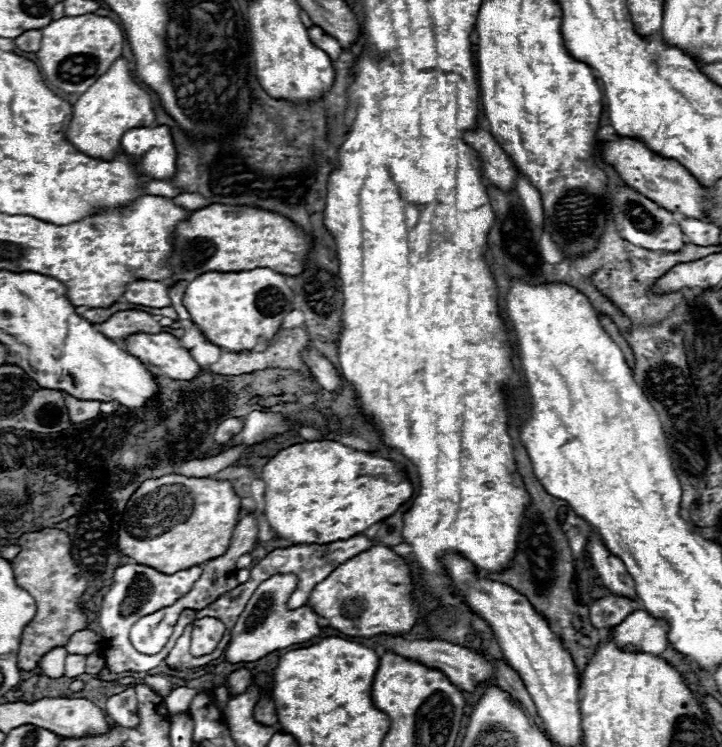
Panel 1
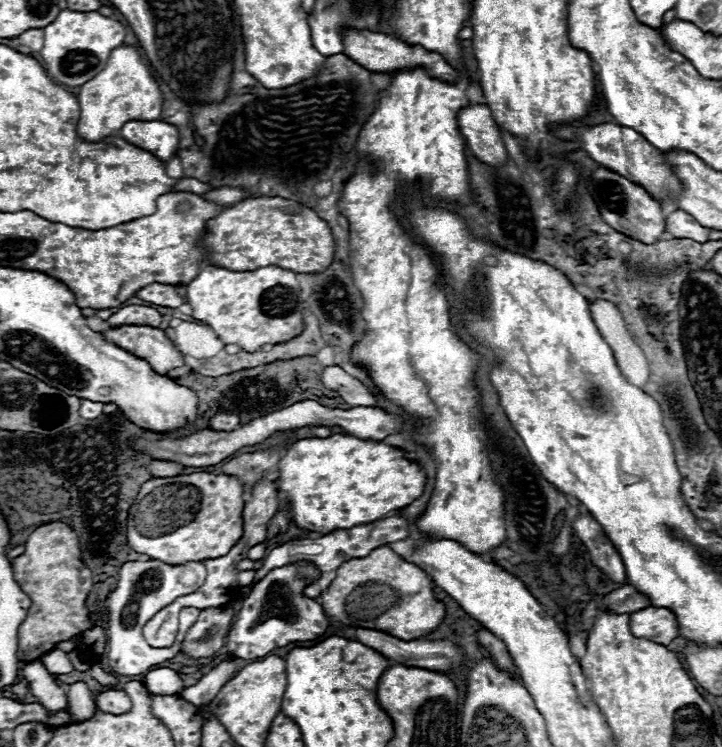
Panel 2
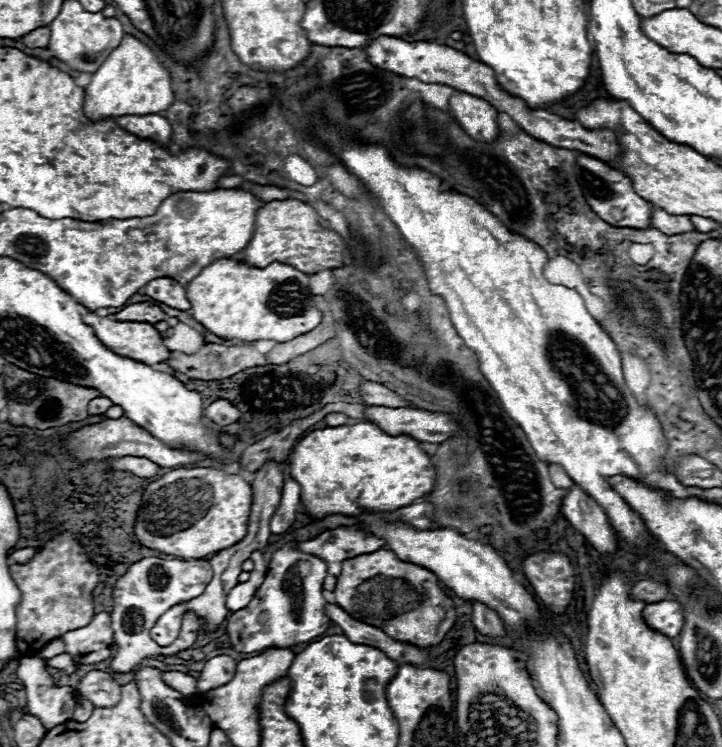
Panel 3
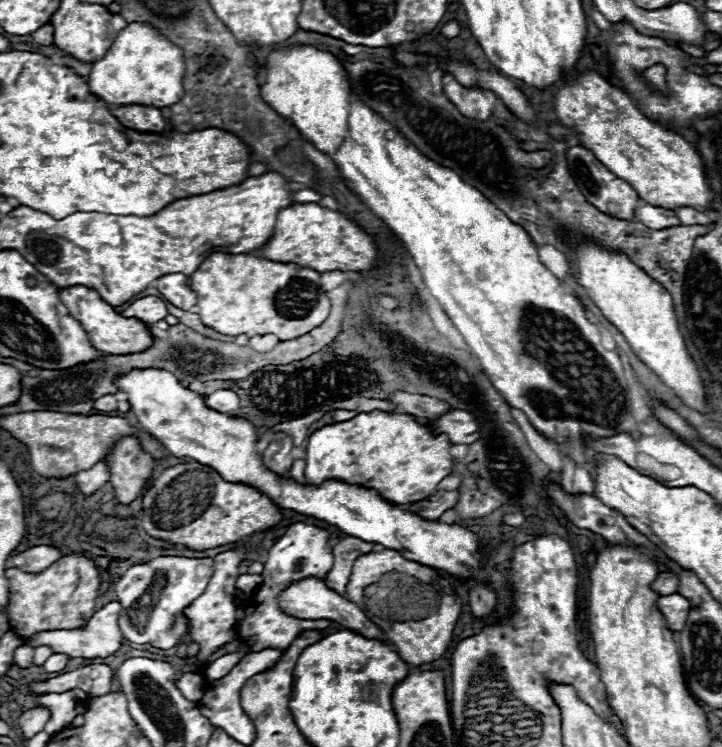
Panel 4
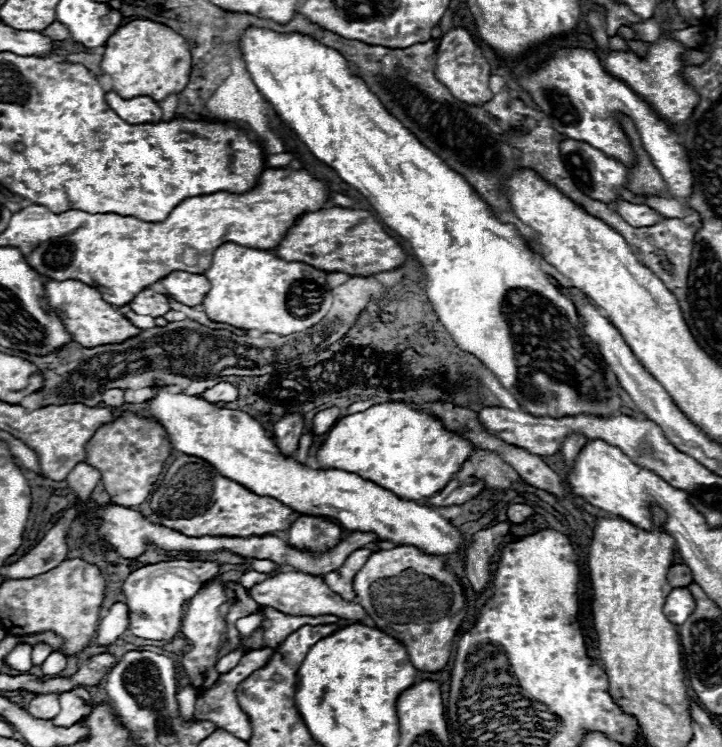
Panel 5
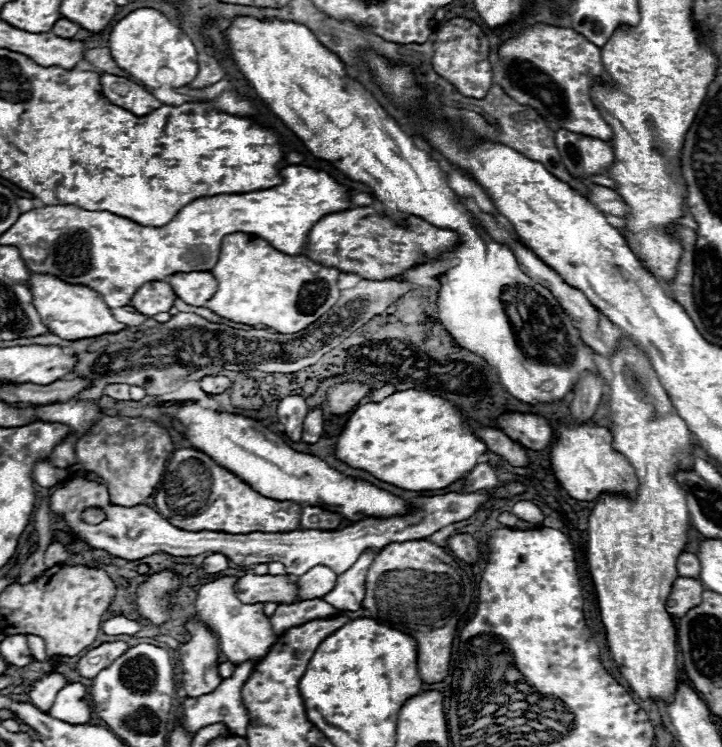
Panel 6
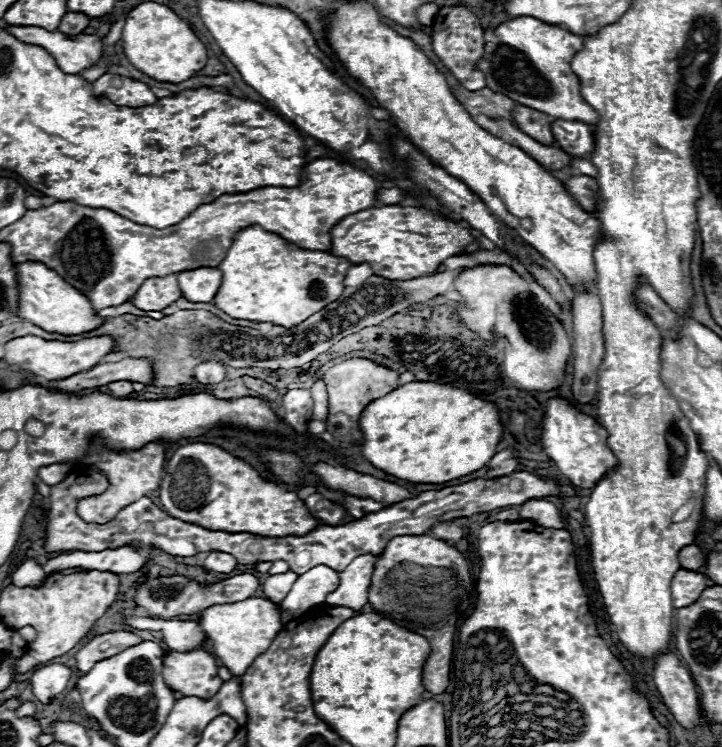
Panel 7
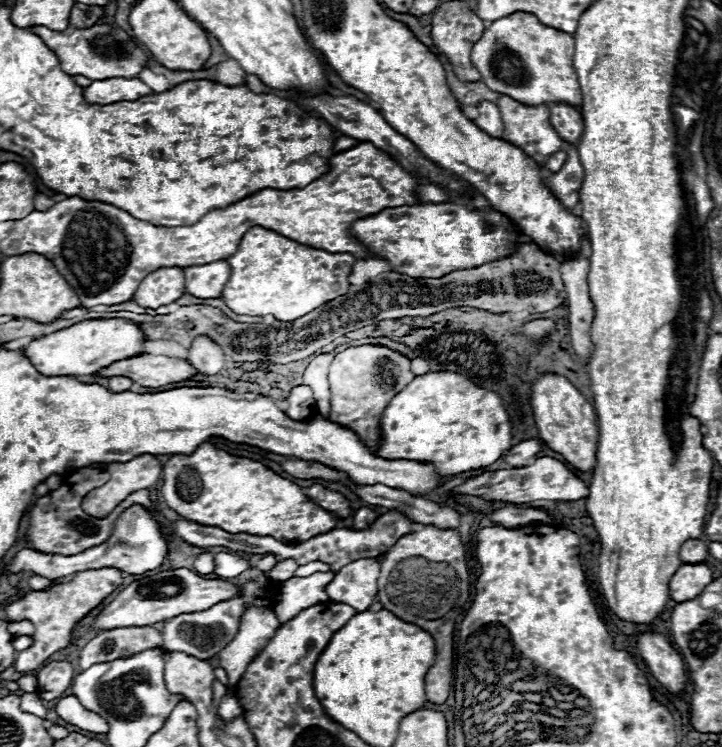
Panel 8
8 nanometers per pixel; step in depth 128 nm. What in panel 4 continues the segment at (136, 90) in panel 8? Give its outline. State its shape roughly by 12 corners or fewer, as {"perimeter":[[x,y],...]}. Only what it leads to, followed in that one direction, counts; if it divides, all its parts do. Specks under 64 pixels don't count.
{"perimeter":[[132,104],[110,108],[122,126],[162,132],[166,120],[158,108]]}

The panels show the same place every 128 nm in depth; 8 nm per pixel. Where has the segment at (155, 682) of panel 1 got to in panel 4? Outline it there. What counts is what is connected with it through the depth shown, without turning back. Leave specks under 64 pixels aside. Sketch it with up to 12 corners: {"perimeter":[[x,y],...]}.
{"perimeter":[[188,672],[176,686],[188,700],[200,700],[206,690],[202,674]]}

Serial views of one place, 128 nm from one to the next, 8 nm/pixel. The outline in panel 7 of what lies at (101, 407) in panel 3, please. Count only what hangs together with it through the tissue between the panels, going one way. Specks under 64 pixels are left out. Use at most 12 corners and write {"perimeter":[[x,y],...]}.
{"perimeter":[[128,380],[110,382],[106,388],[116,398],[134,392]]}

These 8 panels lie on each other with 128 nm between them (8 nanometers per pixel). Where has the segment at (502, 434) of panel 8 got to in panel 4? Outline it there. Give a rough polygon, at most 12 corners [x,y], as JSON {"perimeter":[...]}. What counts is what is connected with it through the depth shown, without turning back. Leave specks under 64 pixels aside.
{"perimeter":[[410,414],[310,434],[304,478],[432,496],[454,458]]}

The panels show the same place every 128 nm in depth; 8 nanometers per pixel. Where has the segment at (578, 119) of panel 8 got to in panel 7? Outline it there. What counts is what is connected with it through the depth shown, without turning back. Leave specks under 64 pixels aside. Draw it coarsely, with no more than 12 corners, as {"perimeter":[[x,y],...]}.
{"perimeter":[[554,120],[556,146],[586,158],[596,146],[590,126]]}

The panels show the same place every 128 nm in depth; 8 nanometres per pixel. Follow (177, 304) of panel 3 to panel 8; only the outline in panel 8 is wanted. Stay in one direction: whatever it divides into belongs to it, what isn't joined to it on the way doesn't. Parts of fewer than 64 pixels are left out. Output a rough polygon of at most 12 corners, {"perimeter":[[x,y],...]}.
{"perimeter":[[226,260],[184,268],[186,292],[220,298]]}

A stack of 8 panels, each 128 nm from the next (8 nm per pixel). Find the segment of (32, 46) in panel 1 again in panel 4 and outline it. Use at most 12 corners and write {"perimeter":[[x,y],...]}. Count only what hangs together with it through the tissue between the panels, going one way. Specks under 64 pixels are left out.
{"perimeter":[[42,26],[32,34],[32,40],[50,46],[54,40],[54,28]]}

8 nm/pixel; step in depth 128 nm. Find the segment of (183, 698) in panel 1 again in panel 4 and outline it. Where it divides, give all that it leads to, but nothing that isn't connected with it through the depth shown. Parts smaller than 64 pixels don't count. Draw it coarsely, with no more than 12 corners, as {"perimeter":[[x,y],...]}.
{"perimeter":[[226,654],[210,662],[204,670],[206,680],[224,678],[242,654]]}

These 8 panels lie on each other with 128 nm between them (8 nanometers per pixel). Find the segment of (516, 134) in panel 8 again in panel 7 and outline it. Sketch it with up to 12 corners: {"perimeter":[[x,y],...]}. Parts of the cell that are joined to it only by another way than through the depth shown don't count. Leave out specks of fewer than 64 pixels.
{"perimeter":[[518,104],[514,110],[520,130],[540,144],[554,136],[546,114]]}

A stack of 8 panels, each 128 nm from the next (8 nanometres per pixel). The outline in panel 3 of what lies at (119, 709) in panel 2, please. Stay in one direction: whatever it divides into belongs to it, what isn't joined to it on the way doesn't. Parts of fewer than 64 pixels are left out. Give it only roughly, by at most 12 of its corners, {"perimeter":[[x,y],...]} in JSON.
{"perimeter":[[100,670],[80,680],[78,692],[98,708],[120,702],[120,684]]}

